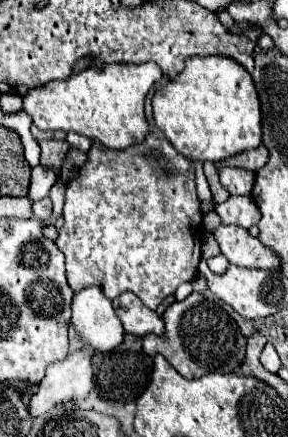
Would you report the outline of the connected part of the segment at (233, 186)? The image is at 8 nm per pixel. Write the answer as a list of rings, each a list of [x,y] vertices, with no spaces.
[[[221,168],[219,170],[219,178],[223,188],[231,194],[251,194],[253,182],[255,182],[255,172],[243,170],[243,168]]]

